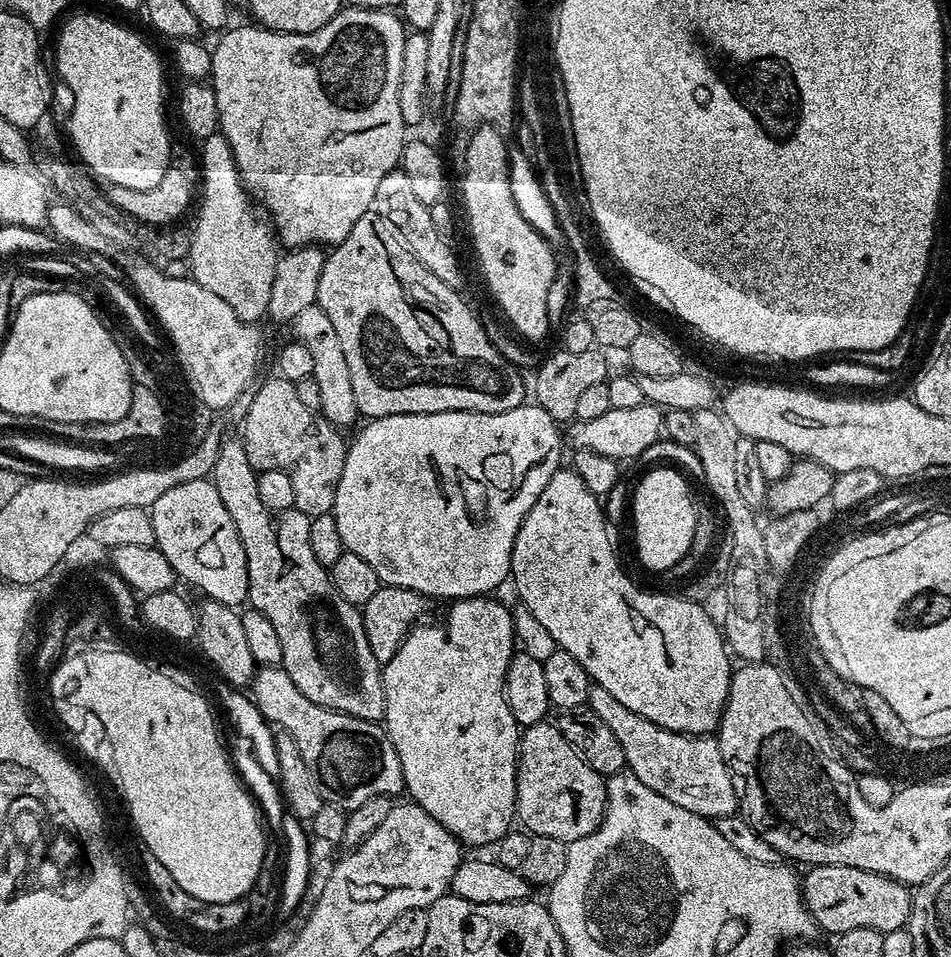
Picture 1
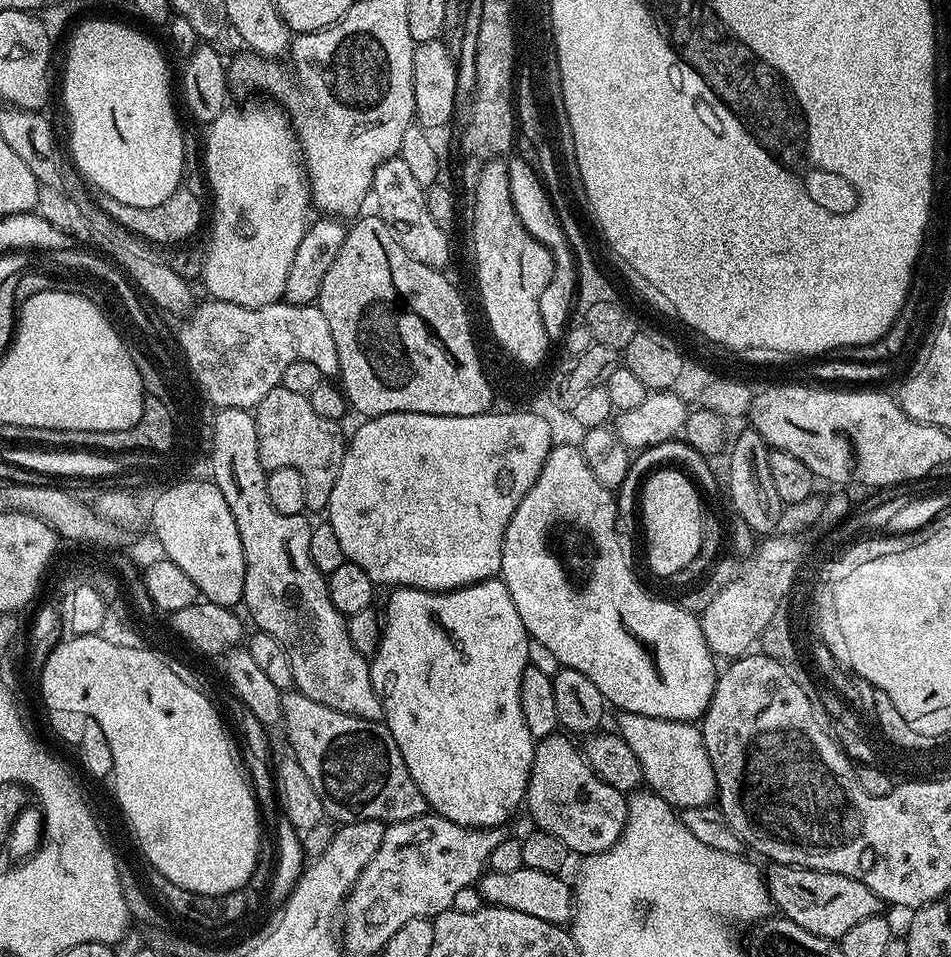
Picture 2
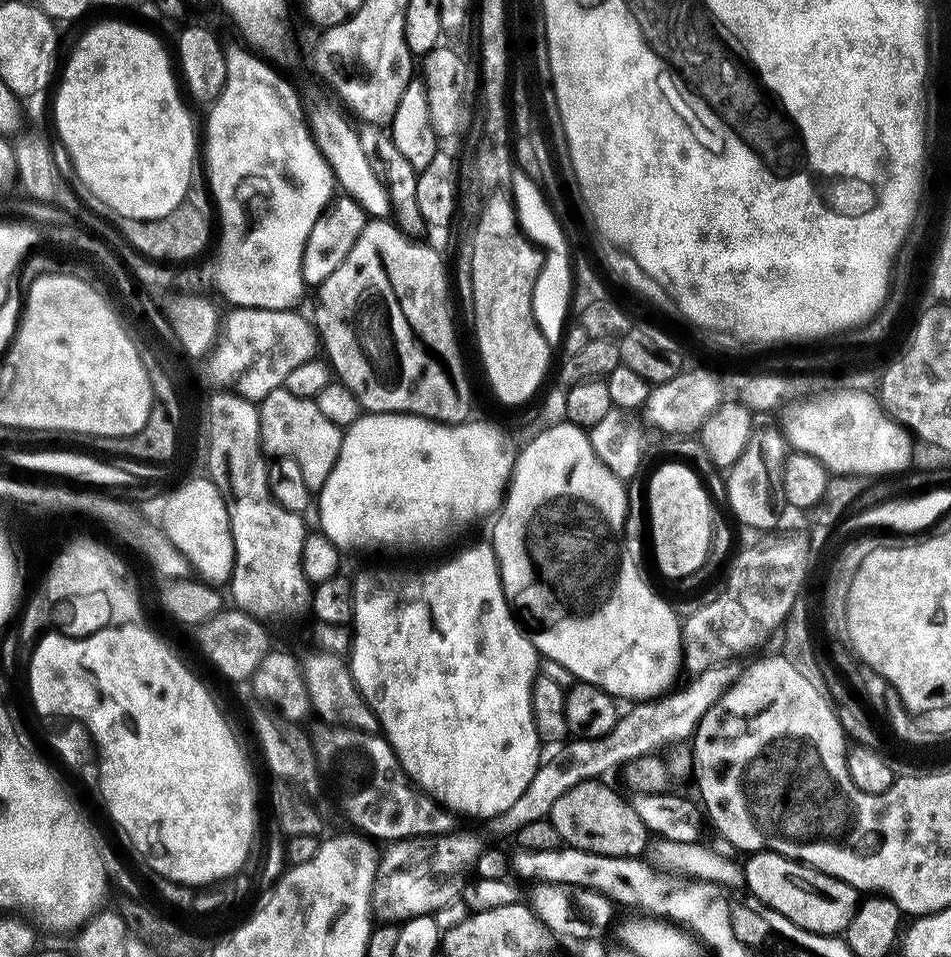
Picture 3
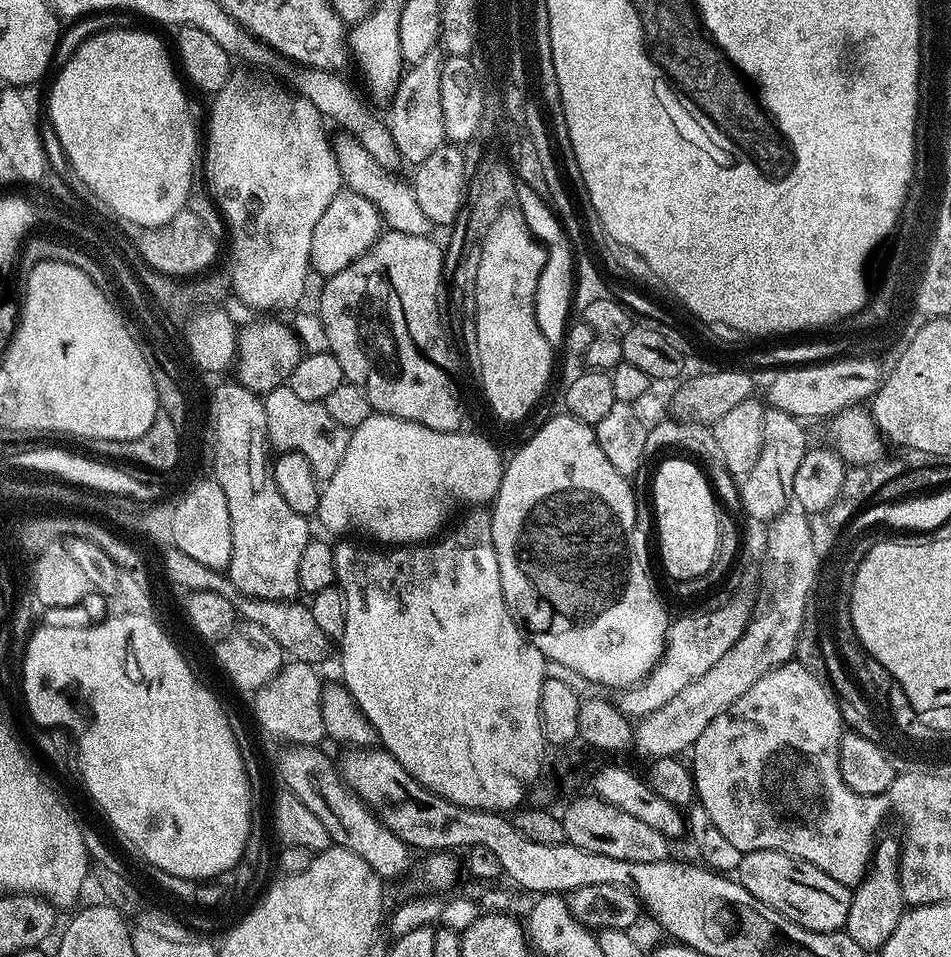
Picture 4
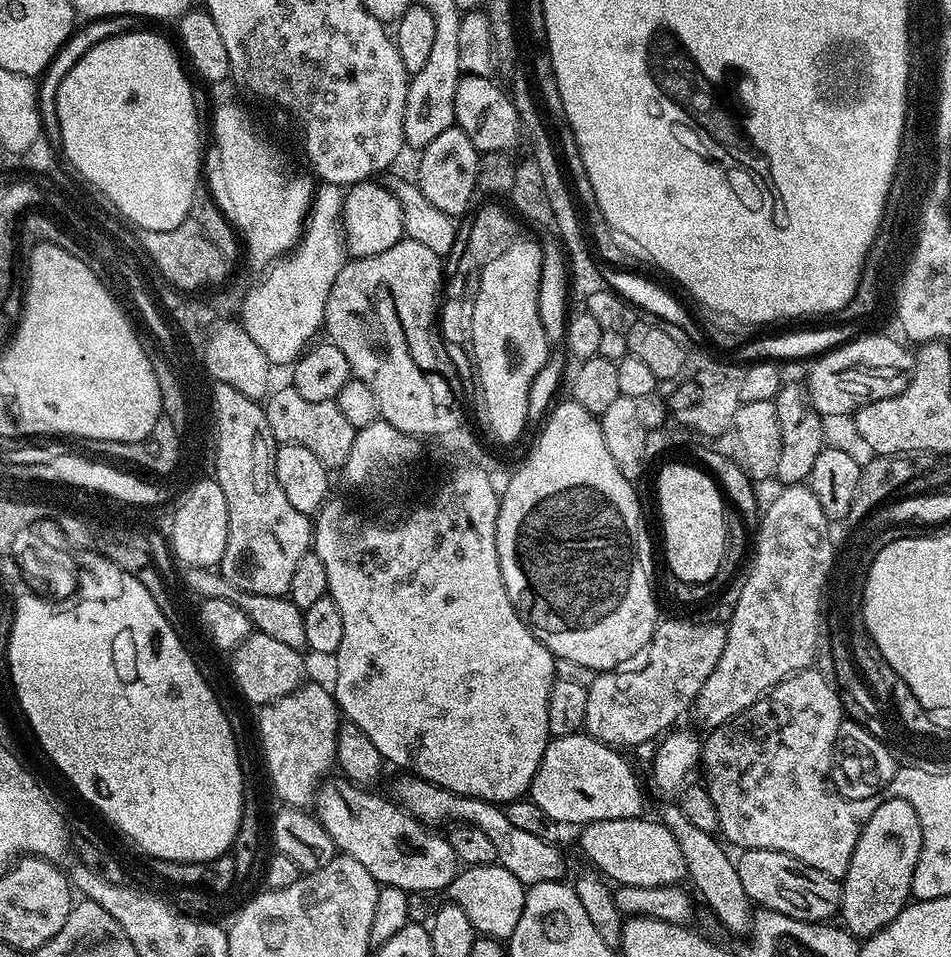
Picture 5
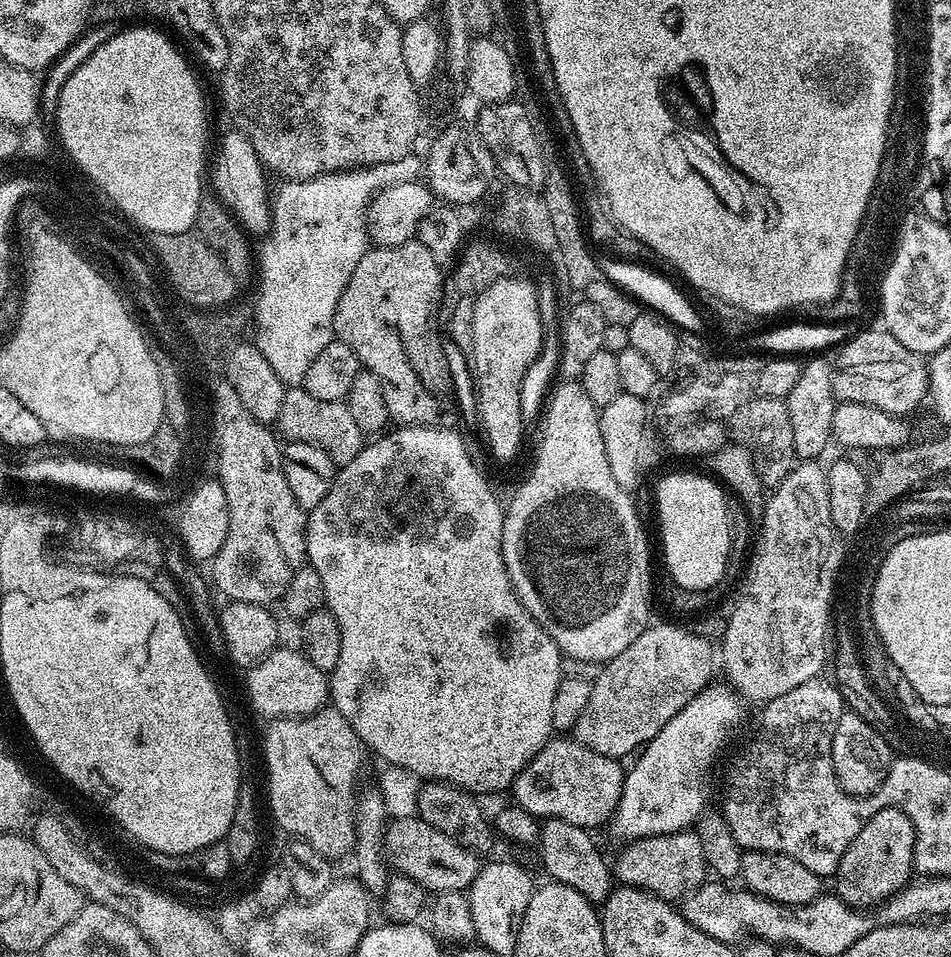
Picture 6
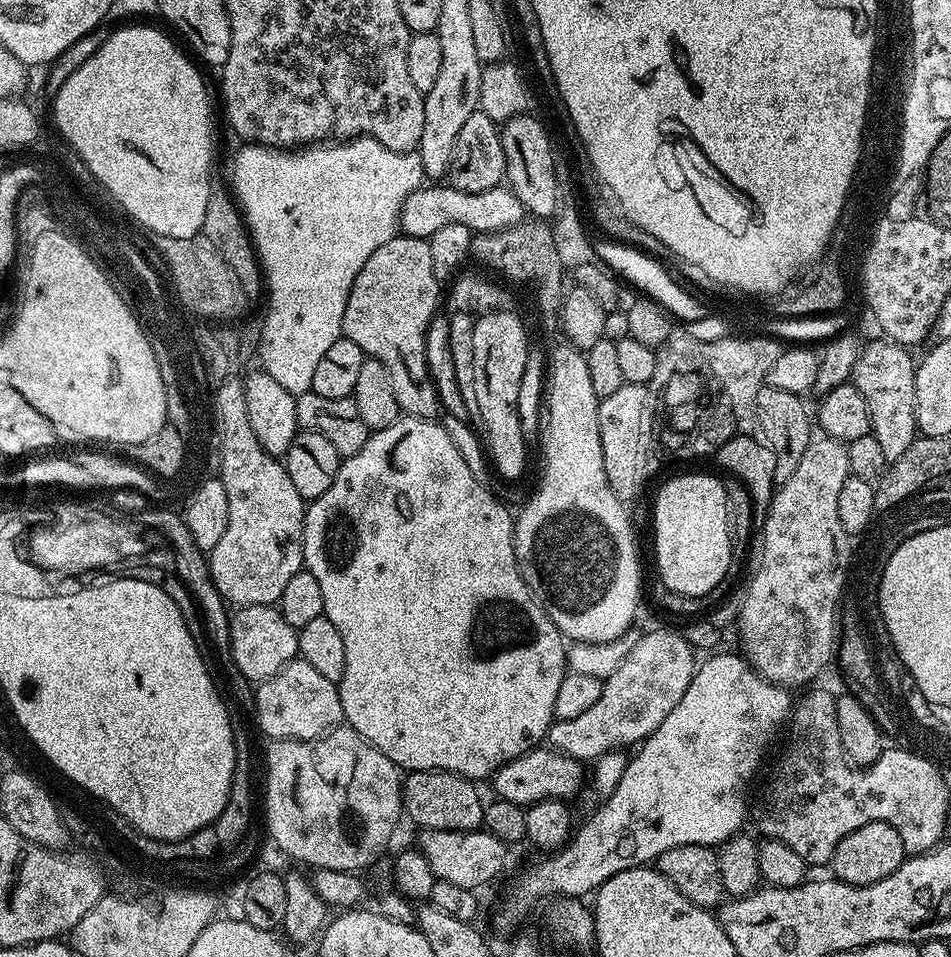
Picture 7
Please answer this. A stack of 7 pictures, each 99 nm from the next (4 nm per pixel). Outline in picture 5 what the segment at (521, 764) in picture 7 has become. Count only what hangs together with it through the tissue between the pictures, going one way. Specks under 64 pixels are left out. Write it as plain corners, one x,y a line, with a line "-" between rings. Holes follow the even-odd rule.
583,731
549,739
542,762
532,779
530,798
561,826
583,826
603,820
635,820
643,817
644,792
628,764
604,768
606,745

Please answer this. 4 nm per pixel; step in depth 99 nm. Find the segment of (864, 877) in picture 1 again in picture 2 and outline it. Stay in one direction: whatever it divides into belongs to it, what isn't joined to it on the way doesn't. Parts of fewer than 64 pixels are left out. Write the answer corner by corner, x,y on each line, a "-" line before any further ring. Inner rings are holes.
773,863
771,867
772,869
766,872
766,883
775,911
783,919
793,920
798,926
802,926
802,930
821,936
824,940
839,941
840,936
850,930
850,926
858,926
862,918
870,918
881,911
880,897
875,896
866,885
854,878
833,872
819,872
813,868
798,868
794,864

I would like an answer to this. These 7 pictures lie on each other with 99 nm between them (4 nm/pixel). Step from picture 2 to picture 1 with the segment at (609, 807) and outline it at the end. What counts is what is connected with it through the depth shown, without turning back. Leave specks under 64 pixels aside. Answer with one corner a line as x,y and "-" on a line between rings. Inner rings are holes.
541,722
527,725
520,733
520,747
516,757
516,814
525,829
532,836
558,838
569,845
575,840
586,838
598,827
604,817
604,807
608,801
605,777
598,775
584,759
576,753
574,746
566,742
555,723

